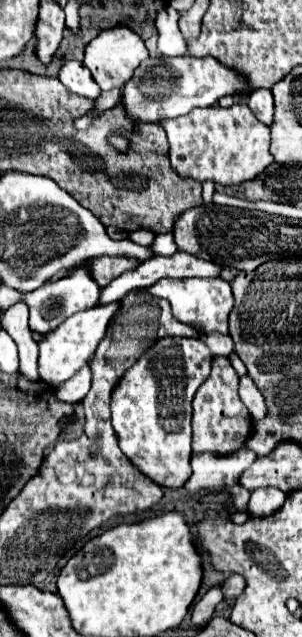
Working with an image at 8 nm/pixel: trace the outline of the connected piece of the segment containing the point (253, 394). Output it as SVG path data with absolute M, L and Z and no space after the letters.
M248 375L240 377L238 392L253 421L266 417L267 409L264 397Z

